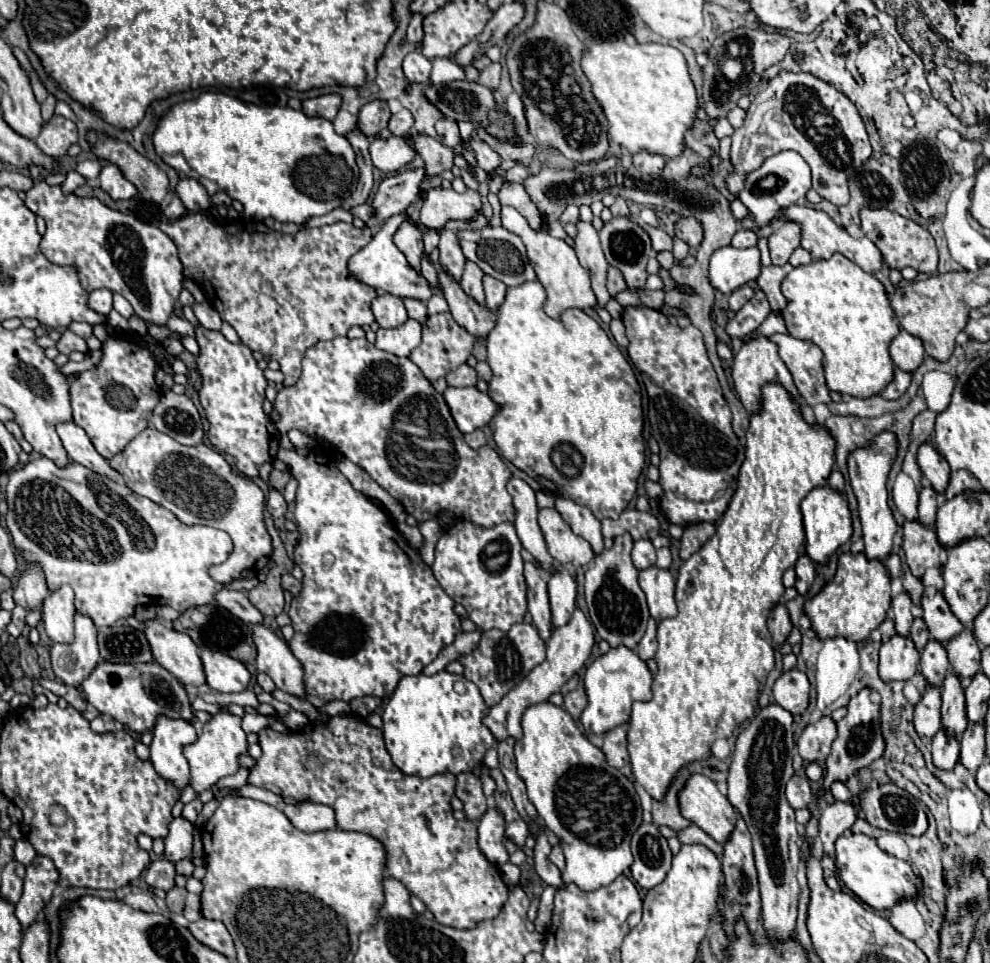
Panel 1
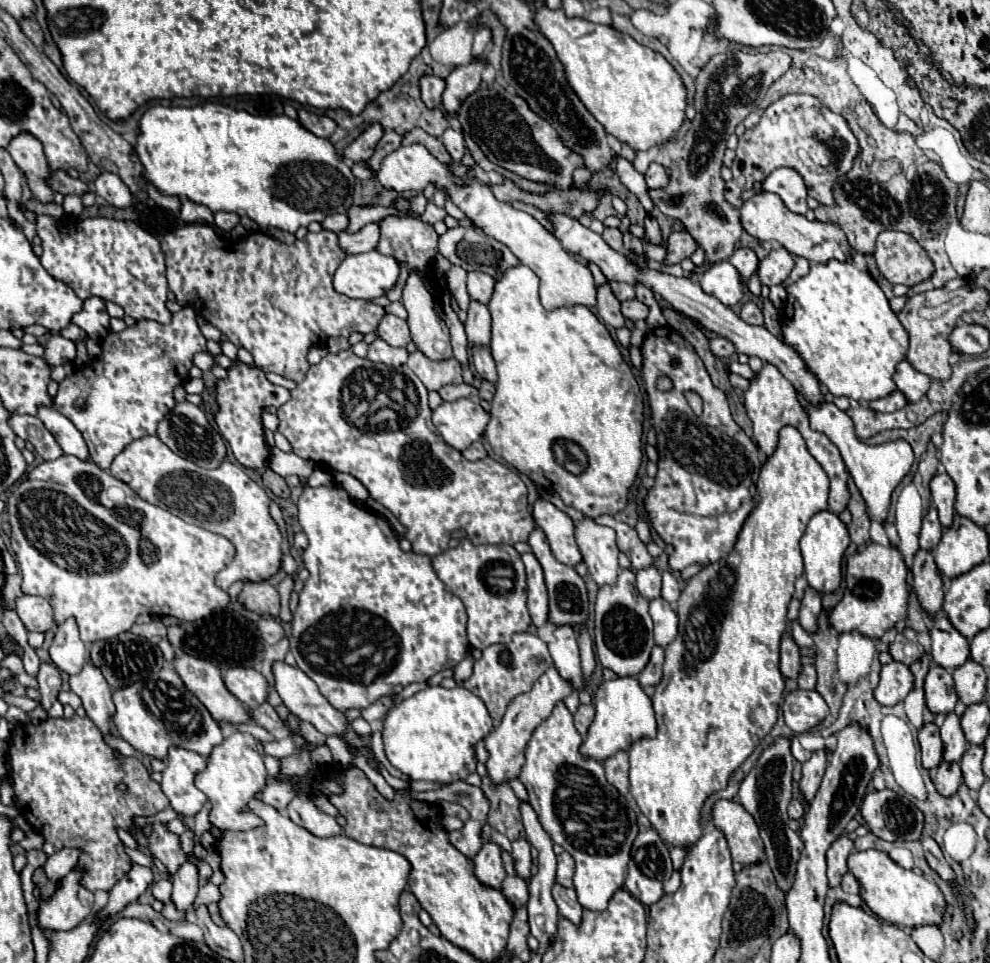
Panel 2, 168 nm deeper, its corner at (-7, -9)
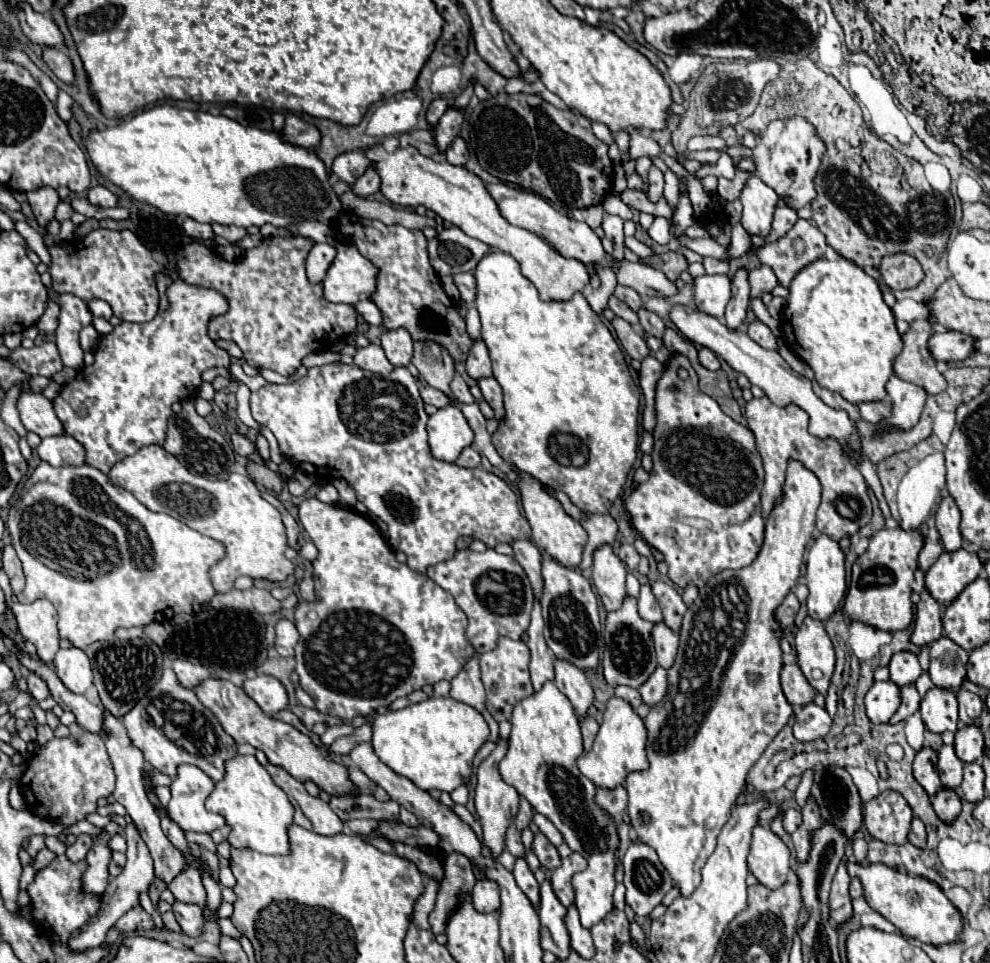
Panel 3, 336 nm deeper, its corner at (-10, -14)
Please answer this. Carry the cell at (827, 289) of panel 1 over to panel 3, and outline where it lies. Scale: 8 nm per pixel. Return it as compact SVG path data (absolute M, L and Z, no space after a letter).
M819 258L807 268L803 268L789 286L787 304L781 318L781 332L789 350L799 360L811 366L819 386L841 394L845 400L853 404L887 398L885 382L893 376L893 360L901 354L903 340L895 328L893 312L885 304L877 280L865 274L853 262L845 258L841 260Z

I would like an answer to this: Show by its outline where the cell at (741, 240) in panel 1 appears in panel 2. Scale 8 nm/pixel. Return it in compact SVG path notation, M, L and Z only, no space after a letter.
M748 247L736 249L734 255L730 257L730 263L738 269L738 273L740 273L744 285L750 281L752 273L758 269L758 257L756 257L756 253L754 253L752 249L748 249Z

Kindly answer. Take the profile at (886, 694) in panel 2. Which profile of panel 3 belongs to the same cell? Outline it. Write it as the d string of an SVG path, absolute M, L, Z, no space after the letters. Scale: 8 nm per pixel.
M891 680L875 682L865 696L867 716L873 724L889 722L897 710L897 704L901 704L901 688L897 688Z

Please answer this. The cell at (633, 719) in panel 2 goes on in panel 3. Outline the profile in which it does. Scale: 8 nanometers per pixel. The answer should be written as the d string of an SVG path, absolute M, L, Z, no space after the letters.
M613 696L609 698L607 708L603 712L603 724L595 736L591 752L585 752L577 760L577 766L589 780L595 782L595 786L615 788L625 782L629 772L645 770L649 766L645 744L647 744L647 728L643 718L627 700Z

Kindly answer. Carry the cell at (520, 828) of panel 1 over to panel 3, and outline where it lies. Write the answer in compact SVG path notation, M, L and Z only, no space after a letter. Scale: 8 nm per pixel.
M517 858L513 874L515 874L515 880L517 880L519 888L529 896L533 906L537 906L539 904L539 882L535 880L533 872L529 870L529 864L527 864L525 858Z

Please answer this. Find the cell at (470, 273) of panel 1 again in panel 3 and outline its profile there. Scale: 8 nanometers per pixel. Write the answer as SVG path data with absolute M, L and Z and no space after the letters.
M473 340L471 352L467 356L467 372L471 378L479 380L483 376L491 376L491 360L489 360L489 350L485 348L485 342Z

